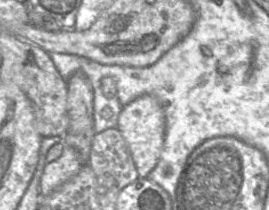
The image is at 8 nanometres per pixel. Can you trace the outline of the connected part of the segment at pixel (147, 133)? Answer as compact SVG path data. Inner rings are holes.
M143 95L122 106L117 126L131 152L139 177L146 177L156 166L165 138L165 114L161 103L152 95Z

